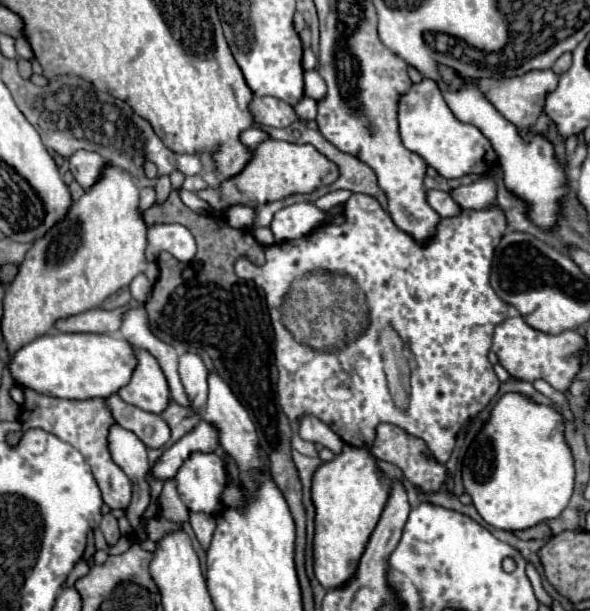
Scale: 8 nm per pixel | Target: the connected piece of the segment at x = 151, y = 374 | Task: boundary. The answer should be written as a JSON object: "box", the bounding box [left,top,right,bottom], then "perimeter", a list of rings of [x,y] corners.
{"box":[118,346,170,414],"perimeter":[[[134,346],[134,356],[138,364],[134,368],[130,382],[118,390],[118,396],[124,402],[134,404],[146,412],[160,414],[170,402],[168,382],[156,358],[148,350]]]}

